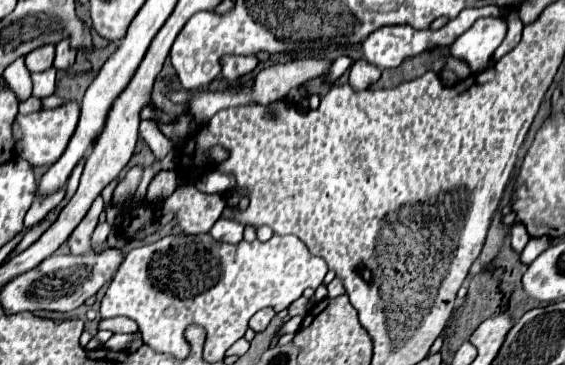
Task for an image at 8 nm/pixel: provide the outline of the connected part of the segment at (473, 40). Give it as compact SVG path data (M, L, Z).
M480 18L470 30L466 30L456 42L444 52L456 60L464 60L470 66L472 74L488 68L488 62L494 50L500 46L506 34L504 18Z

